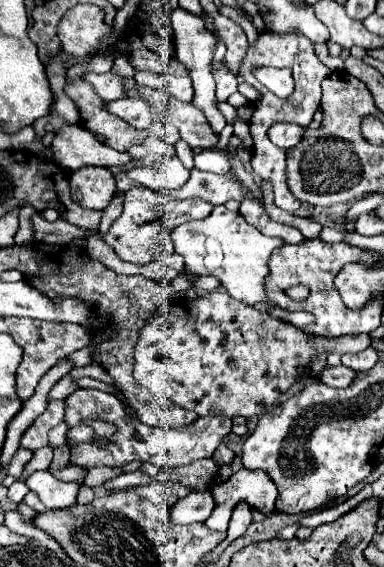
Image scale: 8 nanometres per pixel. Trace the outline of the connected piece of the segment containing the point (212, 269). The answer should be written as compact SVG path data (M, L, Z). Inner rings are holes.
M215 206L209 218L205 220L193 220L177 226L173 230L173 242L175 252L185 258L183 272L171 282L171 288L175 292L185 292L193 286L191 280L187 280L187 272L195 276L215 276L221 280L223 288L235 298L245 304L259 304L265 302L265 276L269 274L267 262L275 248L281 248L285 242L279 238L263 236L255 226L247 224L245 218L239 212L231 212L225 206Z

